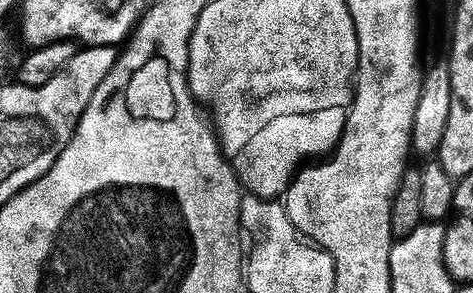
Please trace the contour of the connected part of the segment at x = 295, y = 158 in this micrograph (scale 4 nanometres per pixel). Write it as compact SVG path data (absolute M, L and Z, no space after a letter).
M345 107L318 108L313 112L279 115L261 127L243 145L232 160L232 168L236 170L240 184L250 194L263 199L278 198L286 192L287 186L303 162L326 156L334 150L339 144L346 121Z

